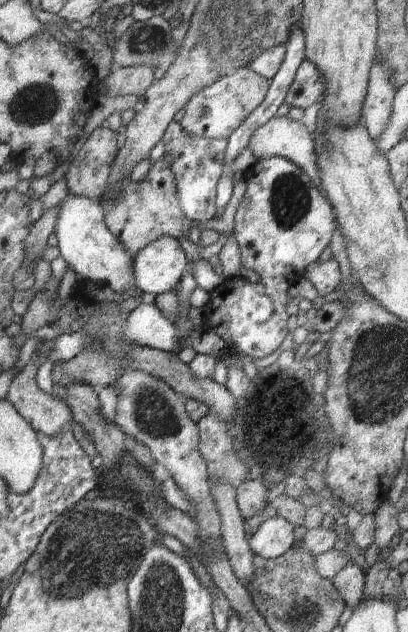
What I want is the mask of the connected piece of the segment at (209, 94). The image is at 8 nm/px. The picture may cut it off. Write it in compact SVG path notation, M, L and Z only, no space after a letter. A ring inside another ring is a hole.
M249 66L238 68L232 75L224 75L202 88L185 105L185 115L180 120L182 129L190 135L204 139L228 139L238 126L265 100L272 79L259 76Z

